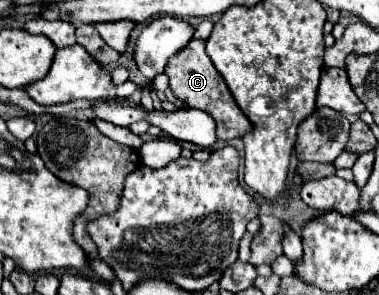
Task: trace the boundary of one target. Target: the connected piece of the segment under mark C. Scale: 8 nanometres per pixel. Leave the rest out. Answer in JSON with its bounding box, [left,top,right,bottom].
[165,38,253,140]

